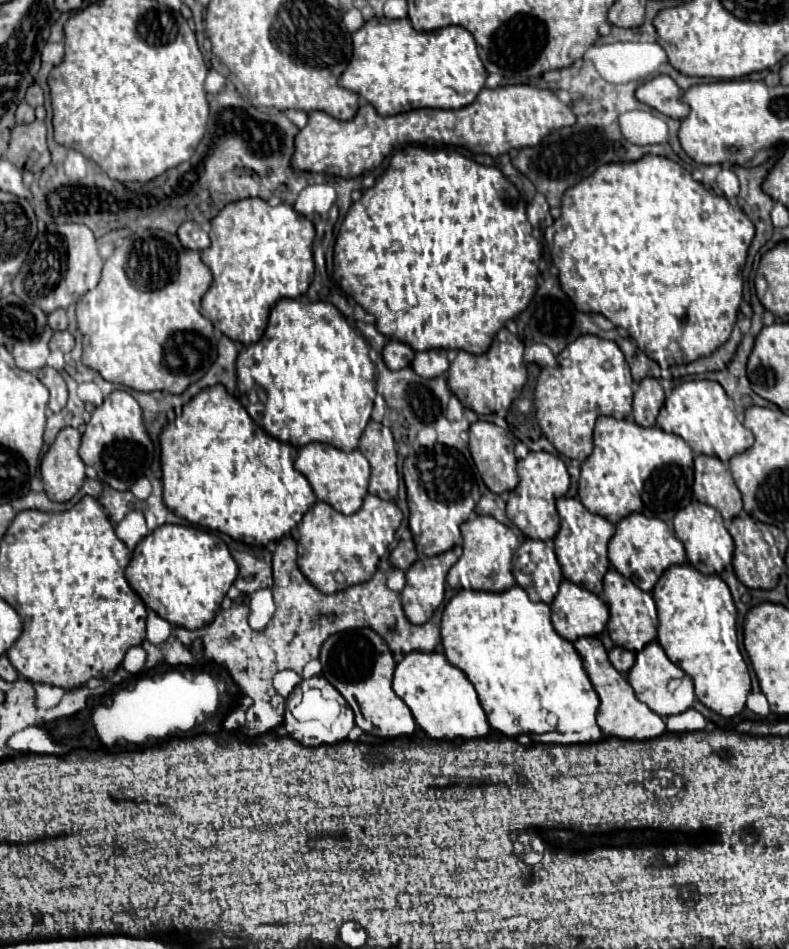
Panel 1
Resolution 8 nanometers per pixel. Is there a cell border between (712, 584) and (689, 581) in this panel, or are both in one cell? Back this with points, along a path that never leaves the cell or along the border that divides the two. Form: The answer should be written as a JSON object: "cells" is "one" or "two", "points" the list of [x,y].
{"cells":"one","points":[[712,583]]}

